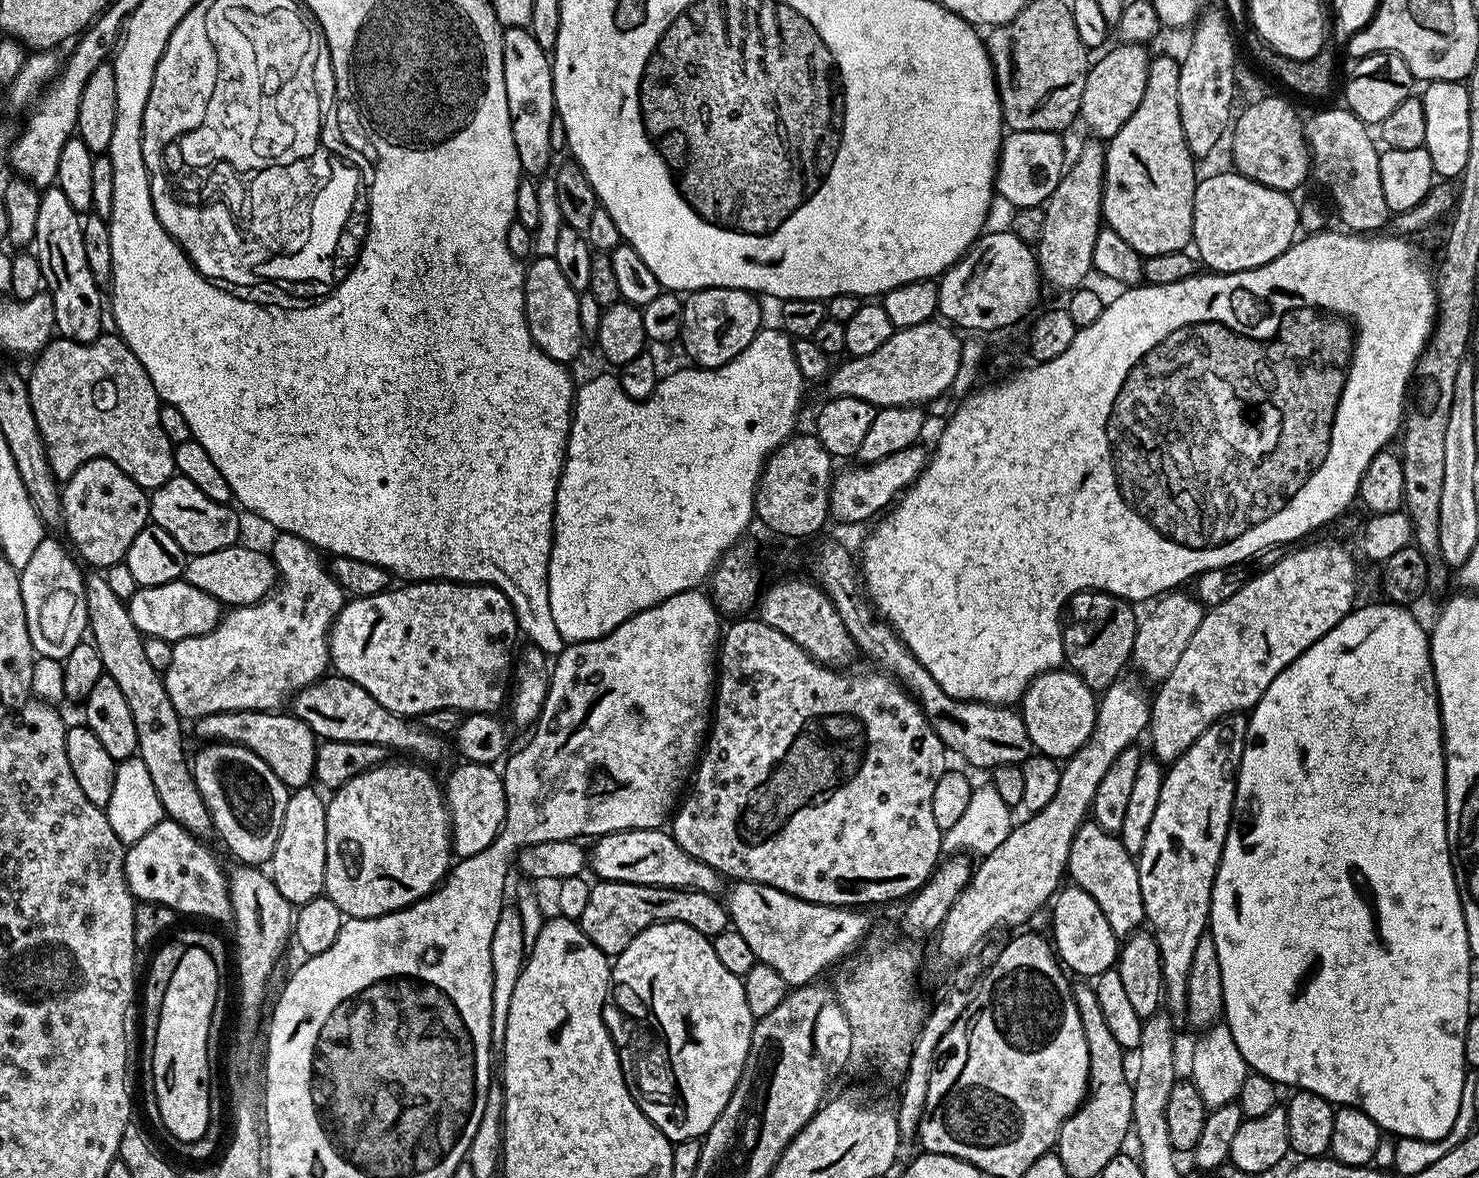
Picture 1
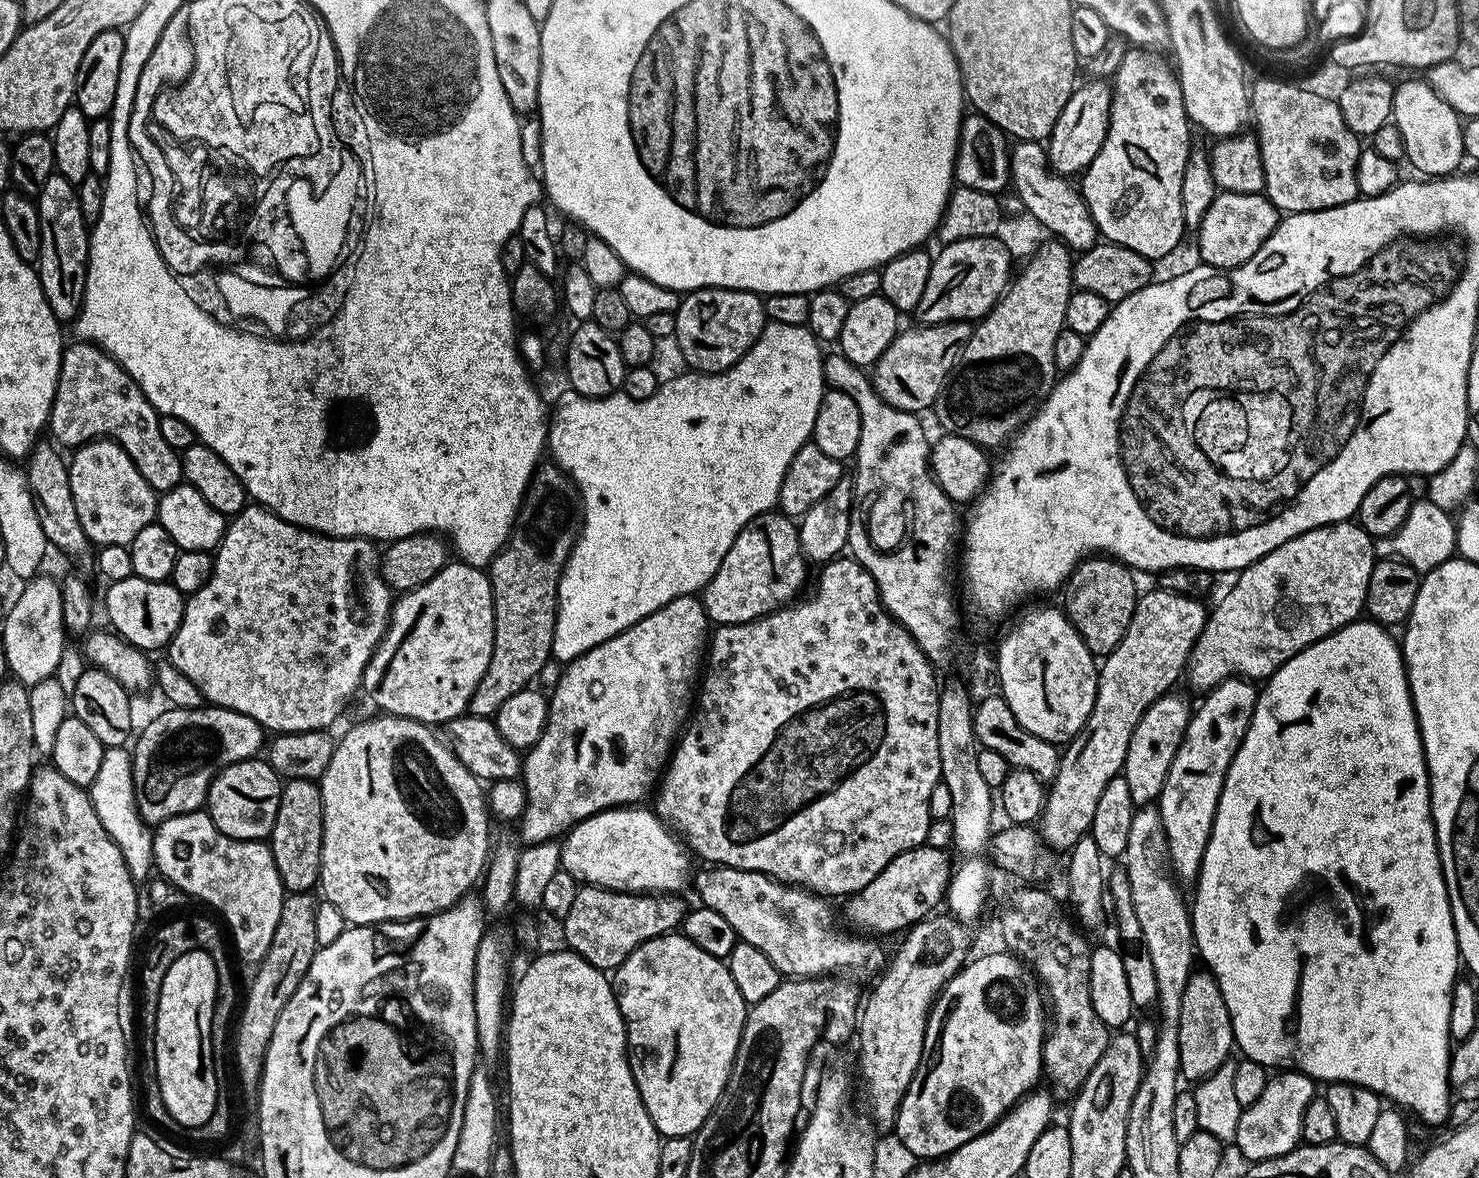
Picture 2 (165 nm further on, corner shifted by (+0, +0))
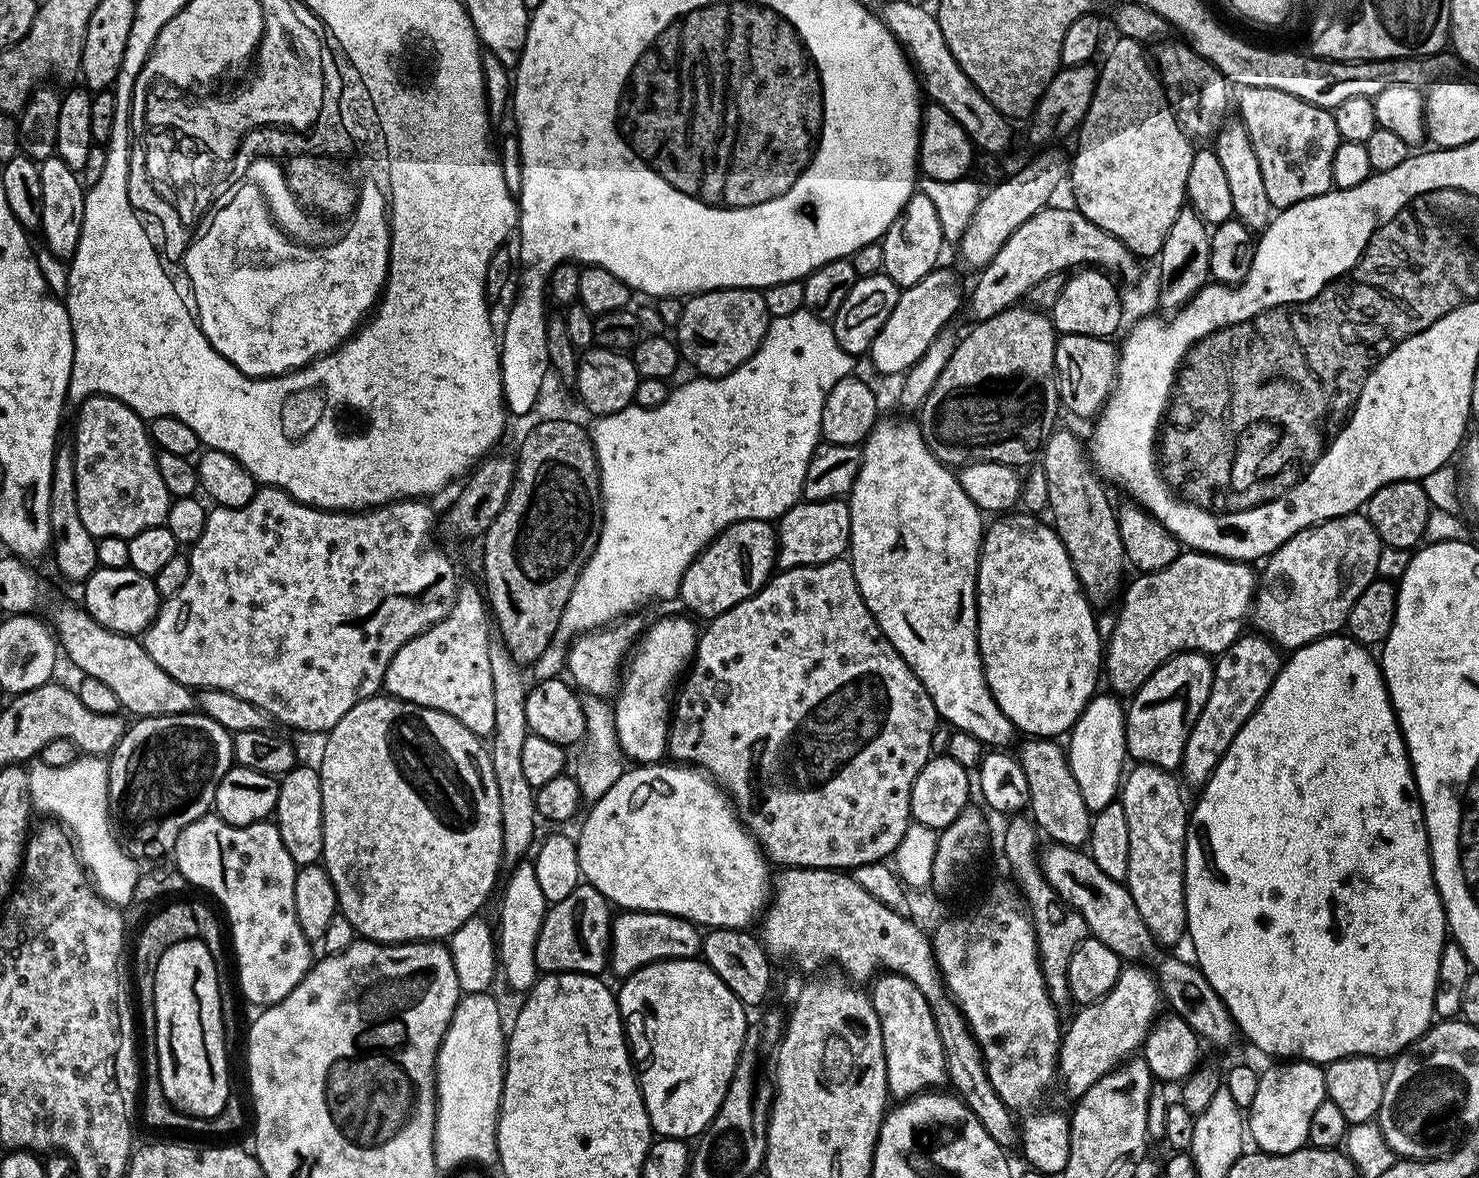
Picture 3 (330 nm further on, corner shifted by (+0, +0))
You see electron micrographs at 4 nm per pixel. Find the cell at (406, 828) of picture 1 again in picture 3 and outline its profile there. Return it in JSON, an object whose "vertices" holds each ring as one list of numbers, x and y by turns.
{"vertices":[[377,694,366,698,362,702,358,702,358,706,351,708,344,717,335,724,327,733,328,741,324,744,324,753,320,756,320,764,318,763,318,771,320,774,320,785,322,786,322,838,324,839,324,854,322,863,326,871,330,874,330,882,334,882,334,890,336,891,336,903,342,915,352,923,352,927,363,939,374,940,378,944,411,944,413,942,440,942,445,938,450,938,458,930,458,926,462,926,462,922,466,922,471,916,477,915,481,911,480,907,488,900,488,895,492,892,492,887,496,884,496,875,502,869,502,810,498,806,498,782,494,778,494,766,492,758,487,747,482,745,481,737,475,736,470,730,466,730,466,726,462,726,462,722,458,722,458,718,454,718,445,712,439,712,432,707,422,707,414,703,408,703,405,700,396,700,387,694]]}

